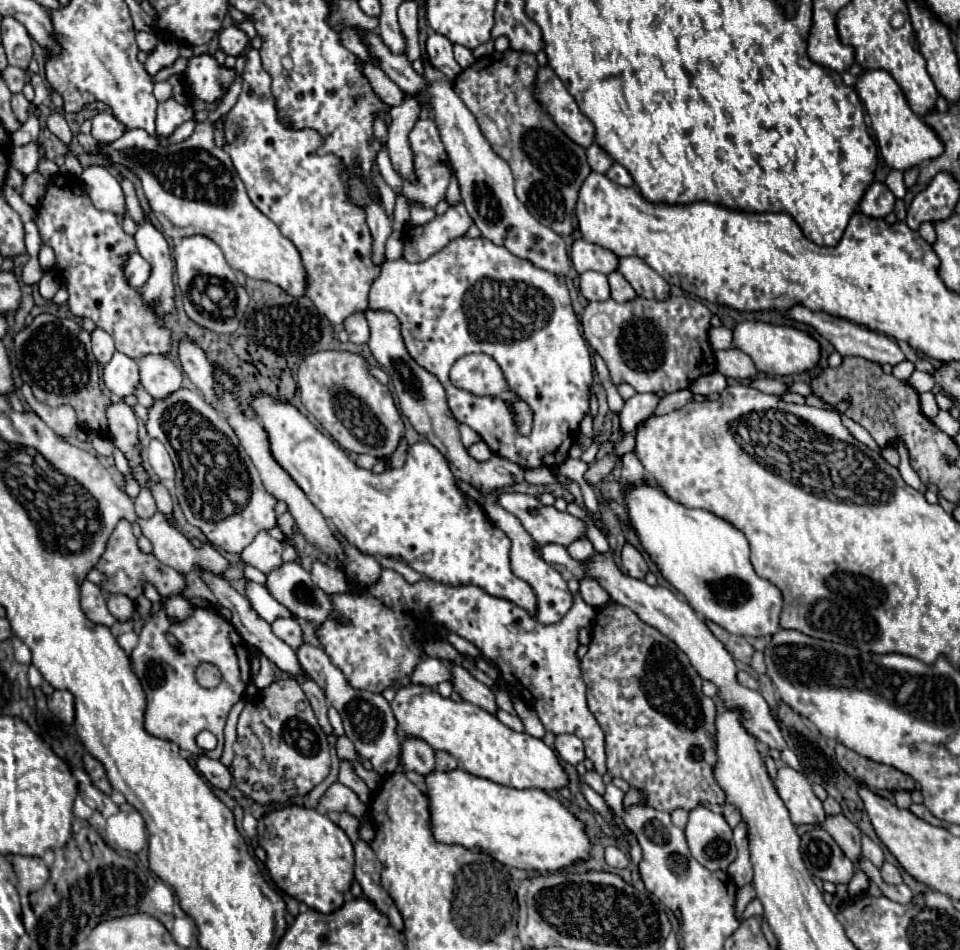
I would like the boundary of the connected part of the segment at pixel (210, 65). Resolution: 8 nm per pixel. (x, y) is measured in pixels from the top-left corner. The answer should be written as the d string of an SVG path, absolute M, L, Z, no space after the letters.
M198 54L188 60L188 68L184 72L184 88L186 94L212 104L226 96L234 78L236 68L220 66L210 54Z

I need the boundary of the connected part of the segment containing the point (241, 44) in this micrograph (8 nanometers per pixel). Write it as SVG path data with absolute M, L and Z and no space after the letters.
M230 26L230 28L224 28L220 32L220 48L226 52L226 54L232 54L232 56L238 56L244 52L244 48L248 46L250 38L246 36L246 32L242 32L240 28L236 26Z

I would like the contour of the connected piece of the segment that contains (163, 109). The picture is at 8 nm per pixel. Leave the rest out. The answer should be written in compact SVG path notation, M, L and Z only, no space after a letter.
M174 98L158 104L158 116L156 116L156 134L166 138L170 136L180 124L194 118L192 108L188 104L180 104Z

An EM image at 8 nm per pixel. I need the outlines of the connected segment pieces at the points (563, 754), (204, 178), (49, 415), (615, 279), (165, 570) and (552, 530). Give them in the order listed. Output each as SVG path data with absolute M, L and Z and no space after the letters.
M572 734L556 736L556 752L564 762L572 766L584 760L584 744L578 736L572 736Z
M198 122L190 138L170 146L162 146L146 130L126 130L122 138L106 146L98 144L98 152L108 156L108 164L130 170L142 182L144 196L162 224L164 236L178 242L186 236L202 234L222 248L234 270L244 272L248 278L278 284L292 296L304 296L306 270L298 250L250 202L230 156L214 144L212 124Z
M28 384L22 386L22 396L26 400L26 404L58 434L58 436L72 436L74 434L74 408L72 406L58 406L58 408L52 408L52 406L46 406L42 402L38 402L30 390Z
M620 272L608 274L608 282L610 282L612 298L614 298L616 302L628 302L628 300L634 300L634 298L636 298L634 288L630 286L630 282L628 282Z
M120 520L112 532L112 536L108 538L106 544L106 552L100 556L96 570L104 574L104 582L100 584L106 592L110 594L124 594L132 600L136 600L142 594L142 586L146 582L154 584L156 590L160 592L160 596L172 596L172 594L182 594L186 590L186 582L184 576L180 572L176 572L174 568L158 562L154 558L154 554L144 554L138 544L136 544L136 536L132 534L132 526L128 520Z
M500 492L498 504L518 516L522 526L538 544L560 544L570 546L572 542L586 536L586 524L568 512L560 512L554 506L542 506L538 498L530 494Z

